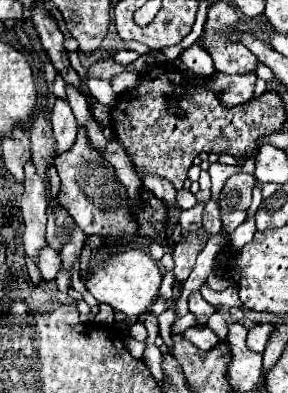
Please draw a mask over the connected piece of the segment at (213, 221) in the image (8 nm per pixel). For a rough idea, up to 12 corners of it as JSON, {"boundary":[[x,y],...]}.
{"boundary":[[210,199],[202,224],[210,234],[221,232],[218,202]]}

